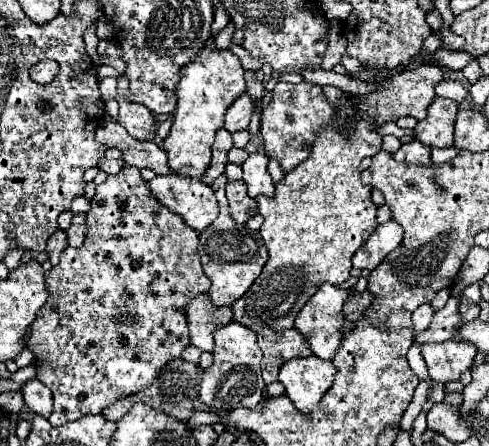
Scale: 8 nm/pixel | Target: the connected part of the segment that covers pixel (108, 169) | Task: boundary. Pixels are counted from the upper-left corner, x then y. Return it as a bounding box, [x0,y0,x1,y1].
[97,159,125,173]

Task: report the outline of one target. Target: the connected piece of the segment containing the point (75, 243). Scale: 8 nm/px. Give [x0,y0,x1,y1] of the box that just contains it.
[65,213,85,247]

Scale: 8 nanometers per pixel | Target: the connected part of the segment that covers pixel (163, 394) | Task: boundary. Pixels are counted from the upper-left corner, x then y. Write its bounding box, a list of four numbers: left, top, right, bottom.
[103,359,199,421]

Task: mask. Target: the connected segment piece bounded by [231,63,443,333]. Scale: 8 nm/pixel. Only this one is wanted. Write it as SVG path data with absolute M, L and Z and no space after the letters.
M421 63L413 71L397 73L379 91L361 95L359 97L361 107L357 111L347 109L349 117L335 117L335 121L329 127L319 131L309 159L297 165L293 171L289 171L285 179L275 185L273 199L257 197L259 215L265 219L259 233L269 251L269 261L265 263L261 275L255 279L253 287L237 303L231 305L233 321L249 327L255 333L259 333L259 329L263 327L269 327L281 333L293 327L295 313L299 313L299 309L307 303L307 299L317 291L321 283L327 281L331 285L341 285L345 279L349 279L353 253L371 237L371 233L377 227L377 221L375 221L377 207L371 201L371 187L365 187L359 179L361 159L373 157L381 149L381 137L369 129L369 123L397 121L403 115L425 119L427 107L435 99L435 85L439 81L443 81L443 71L435 63Z

